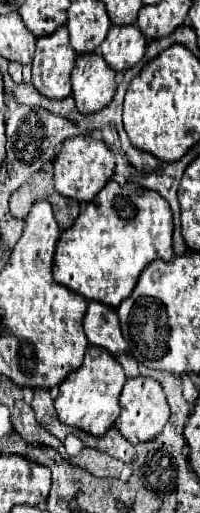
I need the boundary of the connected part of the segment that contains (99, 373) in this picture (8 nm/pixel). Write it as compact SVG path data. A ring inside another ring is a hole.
M88 346L86 354L84 354L82 368L72 372L60 384L60 394L56 398L58 420L66 426L78 428L92 436L106 434L106 430L110 426L114 426L114 422L120 414L118 396L124 388L124 382L126 382L126 376L124 376L122 366L118 366L118 360L98 346Z

